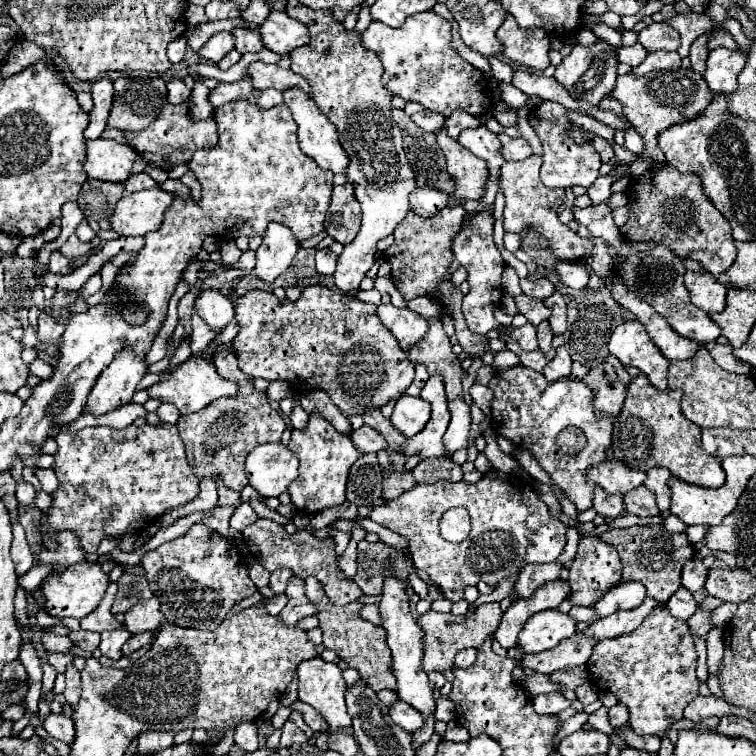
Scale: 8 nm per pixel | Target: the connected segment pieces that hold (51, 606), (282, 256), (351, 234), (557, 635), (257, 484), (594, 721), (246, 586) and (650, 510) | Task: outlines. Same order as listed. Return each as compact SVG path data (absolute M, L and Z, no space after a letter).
M98 563L70 565L68 569L64 569L64 573L52 573L42 581L40 589L42 589L42 595L46 599L44 611L50 617L60 617L60 619L62 617L76 617L76 619L82 619L98 607L98 603L102 601L106 589L108 589L108 583L110 583L110 579L108 579L106 573L102 573Z
M270 223L264 241L256 251L256 267L252 275L268 285L274 283L278 275L282 275L292 265L296 251L298 241L292 237L290 229L280 223Z
M334 175L334 189L328 207L328 217L324 221L324 231L338 243L348 245L354 241L356 231L360 231L360 203L354 197L352 183L346 175Z
M556 609L540 611L532 615L518 635L518 647L528 653L540 653L554 649L562 639L576 633L576 621Z
M282 443L258 445L246 459L246 475L262 497L278 497L298 477L298 457Z
M600 707L596 713L592 713L590 717L588 717L588 725L592 727L592 729L598 729L598 731L604 731L604 733L608 733L608 735L612 735L612 727L610 727L610 723L608 723L608 709L606 707Z
M194 523L184 535L160 545L154 551L144 553L142 557L142 567L146 569L146 579L150 583L152 593L160 599L162 603L162 613L166 621L178 625L178 627L196 627L196 629L216 629L228 615L228 611L242 599L250 597L256 593L256 585L248 577L248 569L238 555L238 551L230 545L226 537L220 533L208 529L204 523Z
M644 485L624 493L624 505L626 505L628 513L640 515L640 517L652 517L652 515L660 513L656 507L654 493L650 489L646 489Z

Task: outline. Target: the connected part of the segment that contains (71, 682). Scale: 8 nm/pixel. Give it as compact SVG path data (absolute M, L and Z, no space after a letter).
M68 663L66 667L66 691L64 691L64 697L70 705L76 705L76 701L80 699L80 671L76 671L72 667L72 663Z

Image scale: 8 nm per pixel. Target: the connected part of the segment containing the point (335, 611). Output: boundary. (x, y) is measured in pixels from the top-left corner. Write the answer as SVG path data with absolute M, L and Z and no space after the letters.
M314 577L306 579L306 595L314 605L318 605L320 629L324 631L324 649L334 651L340 659L344 659L350 667L354 667L360 673L362 681L370 689L374 689L374 691L382 691L382 689L396 691L396 677L392 673L392 651L388 649L384 627L378 627L360 615L362 603L354 601L354 603L348 603L344 607L340 607L340 605L336 607L334 603L330 603L322 585Z

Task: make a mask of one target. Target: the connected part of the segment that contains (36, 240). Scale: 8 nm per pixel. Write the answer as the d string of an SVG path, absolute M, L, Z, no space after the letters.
M32 235L32 237L26 237L22 241L22 245L18 247L18 257L34 257L36 255L36 249L40 249L42 245L42 235Z

